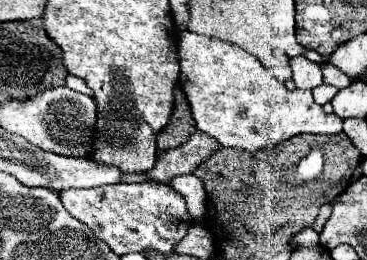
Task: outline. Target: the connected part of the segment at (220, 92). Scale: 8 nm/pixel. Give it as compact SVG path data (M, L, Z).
M185 30L179 34L179 62L179 80L191 104L195 124L201 132L213 136L221 146L233 148L231 138L237 138L237 148L257 152L277 146L301 132L341 132L343 120L335 114L325 114L313 100L311 90L289 92L255 56L239 46Z

